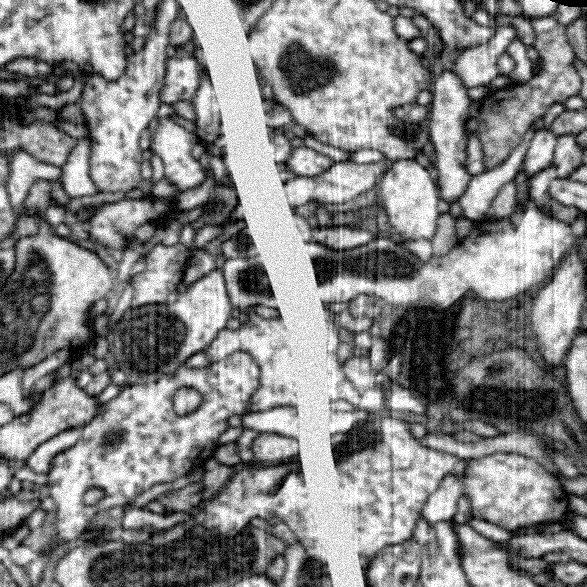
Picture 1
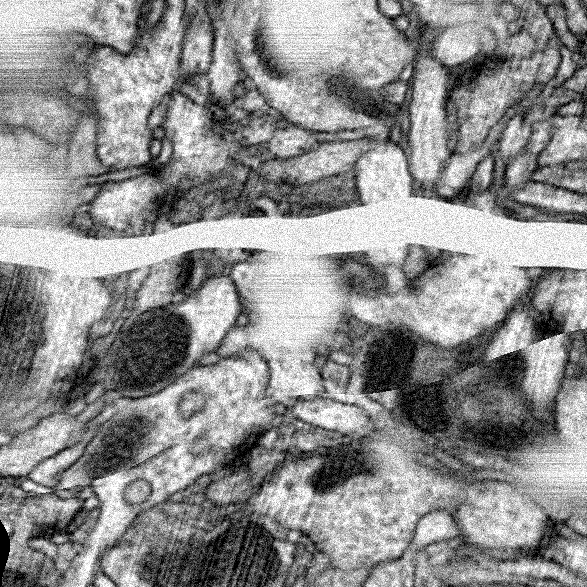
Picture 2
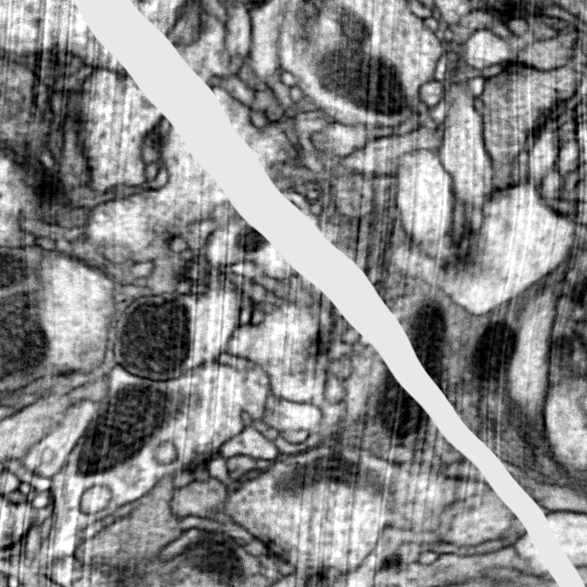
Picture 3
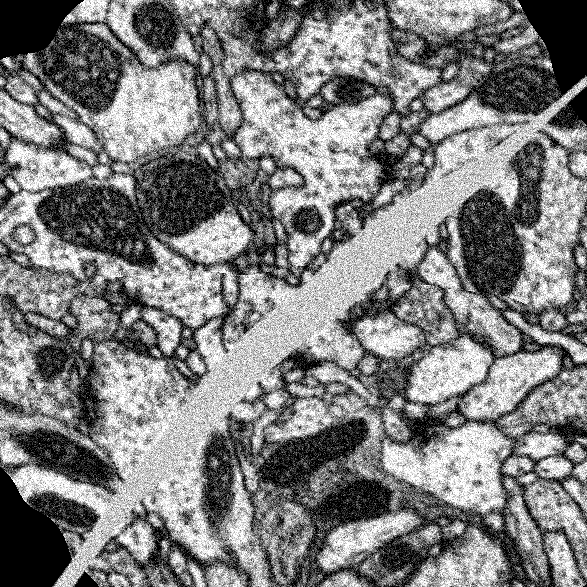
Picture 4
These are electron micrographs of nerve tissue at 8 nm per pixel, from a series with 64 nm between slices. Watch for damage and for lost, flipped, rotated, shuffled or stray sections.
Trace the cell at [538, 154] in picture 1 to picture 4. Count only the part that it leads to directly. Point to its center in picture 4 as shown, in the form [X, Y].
[541, 447]

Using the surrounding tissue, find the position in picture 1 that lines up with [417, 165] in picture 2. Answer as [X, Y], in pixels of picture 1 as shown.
[443, 187]

